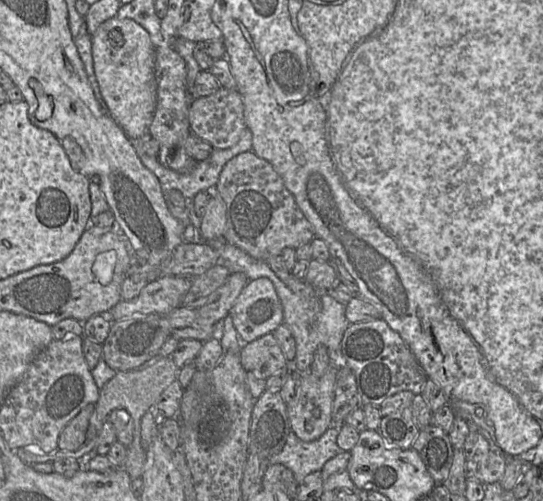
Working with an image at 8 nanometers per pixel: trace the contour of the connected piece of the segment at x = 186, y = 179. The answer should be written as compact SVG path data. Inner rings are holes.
M246 127L242 132L239 141L235 145L226 149L212 148L211 154L205 160L196 161L194 167L189 172L179 173L160 164L156 156L149 156L144 153L143 145L145 142L149 141L150 139L151 139L150 134L146 133L144 136L140 138L129 139L129 140L131 145L134 147L141 162L143 163L143 165L157 177L169 212L176 220L181 222L183 226L187 226L191 224L189 215L187 213L187 209L179 209L179 211L176 211L176 206L171 202L169 198L169 192L171 190L178 190L182 193L185 199L193 199L193 197L198 192L210 192L210 193L214 192L214 188L219 179L219 175L223 167L226 165L226 163L240 153L253 151L253 134L251 130Z

